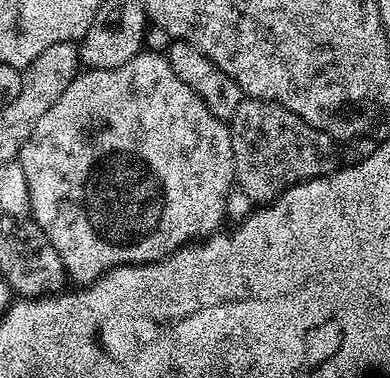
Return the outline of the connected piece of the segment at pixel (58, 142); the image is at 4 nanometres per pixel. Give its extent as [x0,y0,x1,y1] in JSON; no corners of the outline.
[16,52,234,284]

